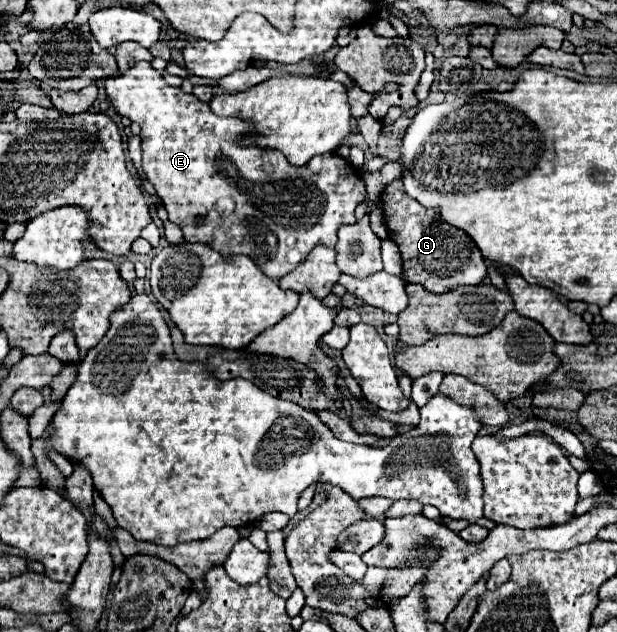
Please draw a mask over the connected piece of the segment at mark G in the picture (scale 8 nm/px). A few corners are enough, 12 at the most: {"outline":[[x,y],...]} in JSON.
{"outline":[[403,191],[381,193],[407,283],[479,285],[485,263],[463,229]]}

